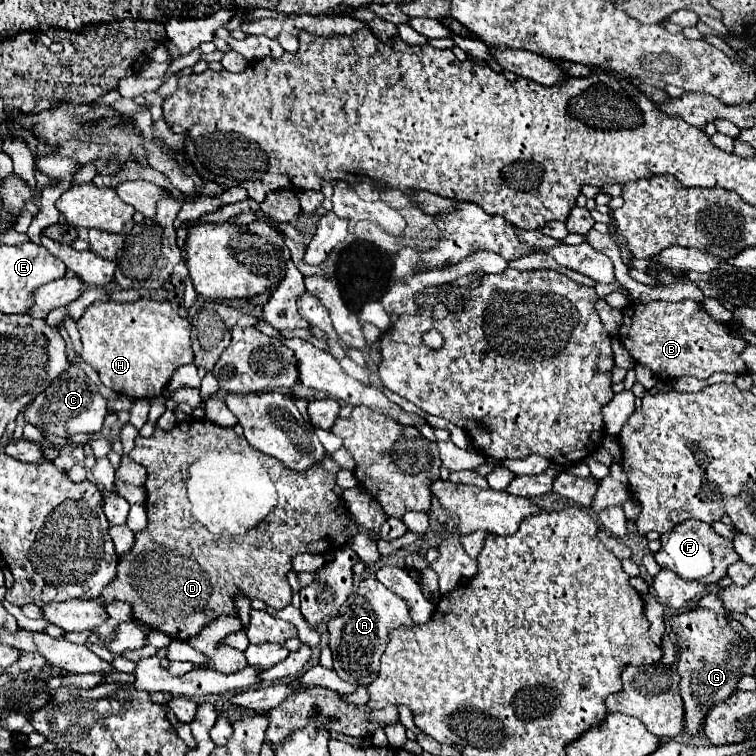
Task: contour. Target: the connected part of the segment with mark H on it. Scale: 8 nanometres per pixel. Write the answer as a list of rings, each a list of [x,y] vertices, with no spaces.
[[[137,299],[133,303],[95,301],[79,319],[83,361],[101,377],[103,385],[129,397],[153,399],[163,395],[173,373],[193,361],[191,323],[169,303]]]

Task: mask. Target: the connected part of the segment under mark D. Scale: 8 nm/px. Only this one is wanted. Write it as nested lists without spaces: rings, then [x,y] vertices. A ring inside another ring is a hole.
[[[193,419],[175,425],[169,431],[157,429],[153,437],[137,437],[135,449],[129,453],[129,457],[143,465],[147,469],[147,515],[149,525],[135,533],[135,545],[133,551],[127,553],[127,557],[119,559],[117,577],[103,589],[103,601],[105,605],[113,599],[127,601],[133,607],[133,617],[141,623],[163,631],[165,635],[173,639],[187,641],[189,637],[197,635],[199,629],[205,625],[205,621],[211,621],[219,615],[233,615],[233,595],[235,591],[243,591],[249,599],[261,599],[273,609],[283,609],[291,603],[293,591],[289,591],[289,583],[285,579],[287,571],[291,569],[291,557],[307,551],[307,553],[323,553],[337,549],[345,545],[355,533],[361,533],[361,529],[355,525],[355,521],[349,517],[347,509],[343,507],[341,495],[337,495],[335,489],[335,475],[327,473],[321,465],[315,465],[315,469],[307,469],[303,473],[291,471],[291,469],[277,469],[277,485],[283,489],[277,507],[253,529],[249,529],[245,535],[239,537],[215,537],[209,533],[197,519],[191,517],[191,501],[187,497],[187,481],[189,481],[189,467],[193,461],[203,457],[209,451],[251,451],[253,447],[247,443],[245,437],[235,435],[233,429],[219,427],[207,419]]]

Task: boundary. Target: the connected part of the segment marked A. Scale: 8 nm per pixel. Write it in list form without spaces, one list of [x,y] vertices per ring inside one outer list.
[[[375,577],[363,579],[357,585],[357,593],[355,593],[351,609],[347,609],[343,615],[333,617],[327,623],[335,673],[343,681],[349,681],[355,685],[369,685],[371,681],[375,681],[379,673],[379,657],[383,655],[387,647],[389,633],[397,627],[411,627],[411,625],[413,621],[407,613],[407,603],[401,597],[391,593]]]

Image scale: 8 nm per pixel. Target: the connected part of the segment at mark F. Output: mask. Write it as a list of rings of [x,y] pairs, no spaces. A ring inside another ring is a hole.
[[[697,519],[679,523],[671,531],[663,533],[659,541],[661,541],[661,549],[655,553],[655,561],[661,567],[675,571],[683,579],[703,581],[705,585],[717,583],[721,577],[727,575],[727,567],[739,561],[739,555],[733,549],[733,541],[717,535],[709,523],[703,523]]]

